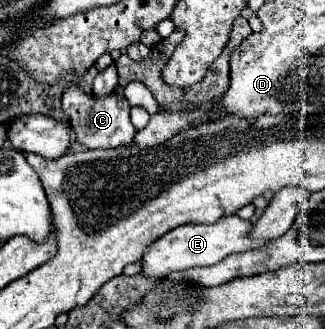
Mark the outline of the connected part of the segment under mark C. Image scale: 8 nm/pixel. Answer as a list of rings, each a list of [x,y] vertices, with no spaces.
[[[70,84],[68,92],[62,98],[62,108],[76,132],[76,138],[90,150],[128,146],[134,140],[136,128],[130,122],[130,104],[126,98],[118,94],[110,94],[106,98],[94,98],[92,94],[84,94],[76,84]]]

